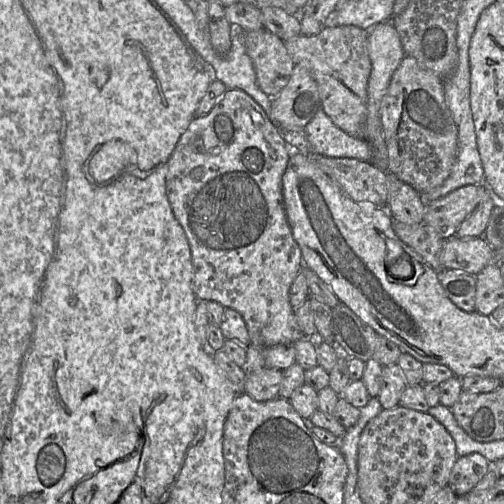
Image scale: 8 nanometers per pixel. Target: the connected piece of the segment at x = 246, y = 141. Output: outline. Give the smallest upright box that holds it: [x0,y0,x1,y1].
[166,89,304,347]

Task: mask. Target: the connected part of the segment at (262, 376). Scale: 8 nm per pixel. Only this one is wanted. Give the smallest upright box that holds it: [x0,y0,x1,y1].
[245,367,283,401]

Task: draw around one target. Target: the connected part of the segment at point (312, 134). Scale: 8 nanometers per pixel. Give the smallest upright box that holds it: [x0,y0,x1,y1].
[304,109,372,161]

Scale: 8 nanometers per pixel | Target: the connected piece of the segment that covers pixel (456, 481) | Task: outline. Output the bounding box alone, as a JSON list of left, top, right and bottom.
[448,454,492,497]

